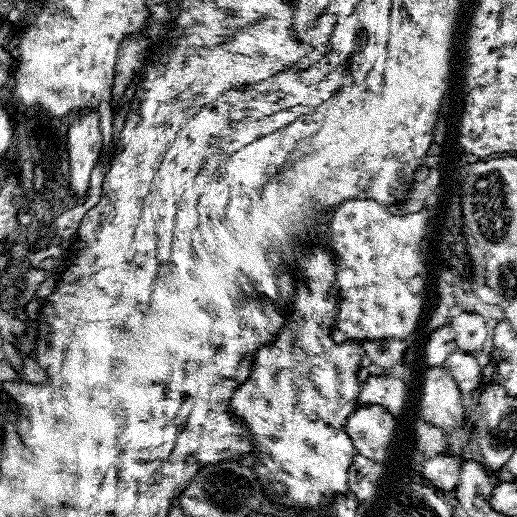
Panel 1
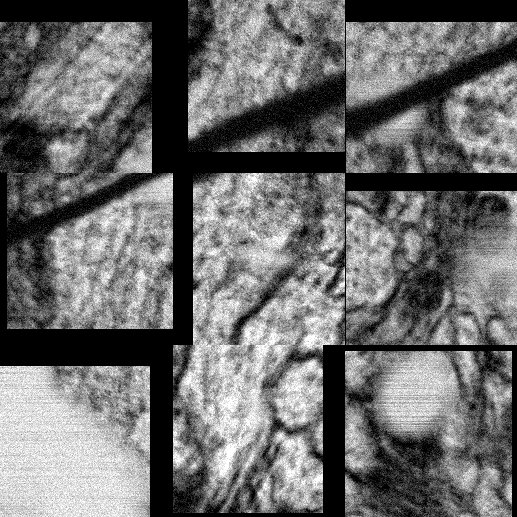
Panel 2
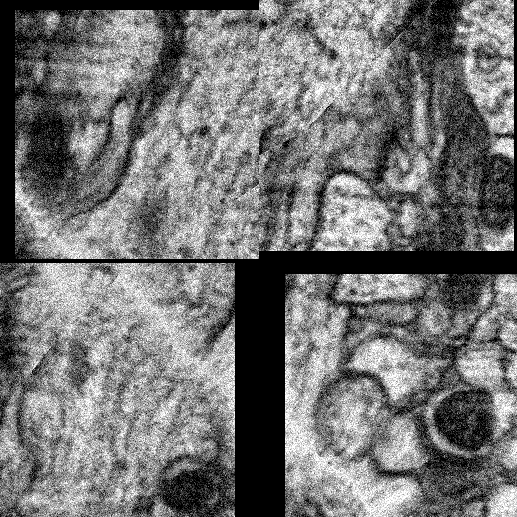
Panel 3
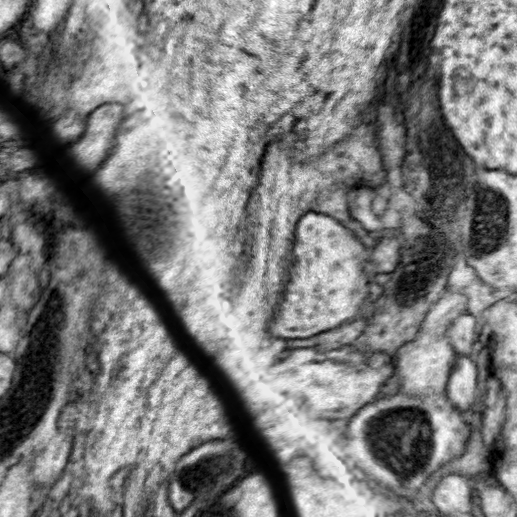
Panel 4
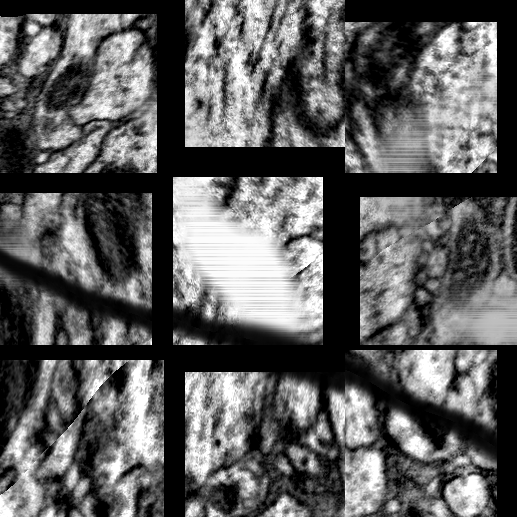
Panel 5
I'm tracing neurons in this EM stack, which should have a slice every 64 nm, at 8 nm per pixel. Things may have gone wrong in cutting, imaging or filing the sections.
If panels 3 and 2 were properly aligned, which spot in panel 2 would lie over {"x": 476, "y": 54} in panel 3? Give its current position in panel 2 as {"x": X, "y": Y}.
{"x": 469, "y": 103}

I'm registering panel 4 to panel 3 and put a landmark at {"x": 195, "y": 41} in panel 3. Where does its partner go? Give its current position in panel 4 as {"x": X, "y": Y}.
{"x": 158, "y": 30}

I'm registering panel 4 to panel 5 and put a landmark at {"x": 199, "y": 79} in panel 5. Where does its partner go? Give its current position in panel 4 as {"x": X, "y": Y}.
{"x": 171, "y": 93}

